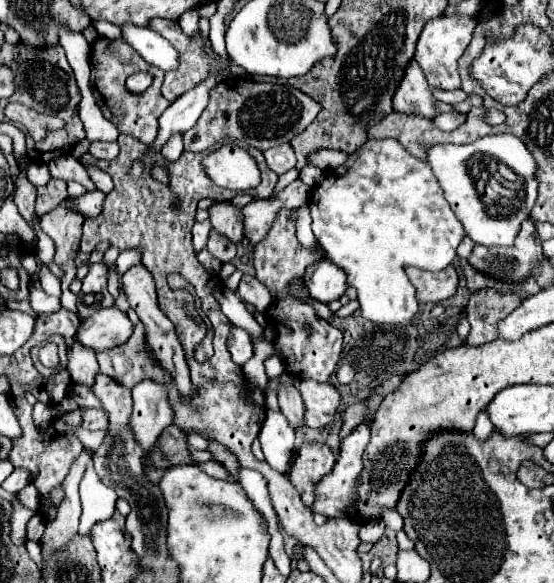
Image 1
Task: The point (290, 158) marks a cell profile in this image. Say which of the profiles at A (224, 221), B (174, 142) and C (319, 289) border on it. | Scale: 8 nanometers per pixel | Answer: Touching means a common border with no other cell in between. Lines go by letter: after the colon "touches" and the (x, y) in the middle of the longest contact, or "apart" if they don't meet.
A: apart
B: apart
C: apart

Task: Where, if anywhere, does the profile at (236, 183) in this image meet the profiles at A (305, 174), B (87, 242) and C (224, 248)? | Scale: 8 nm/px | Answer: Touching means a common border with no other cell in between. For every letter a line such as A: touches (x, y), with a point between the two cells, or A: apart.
A: apart
B: touches (210, 178)
C: apart

